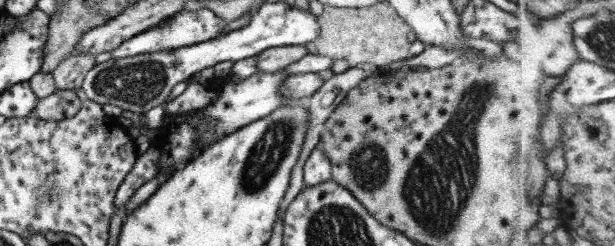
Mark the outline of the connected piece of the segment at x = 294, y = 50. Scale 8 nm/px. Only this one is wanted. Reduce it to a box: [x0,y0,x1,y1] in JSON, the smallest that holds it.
[255,45,307,73]

